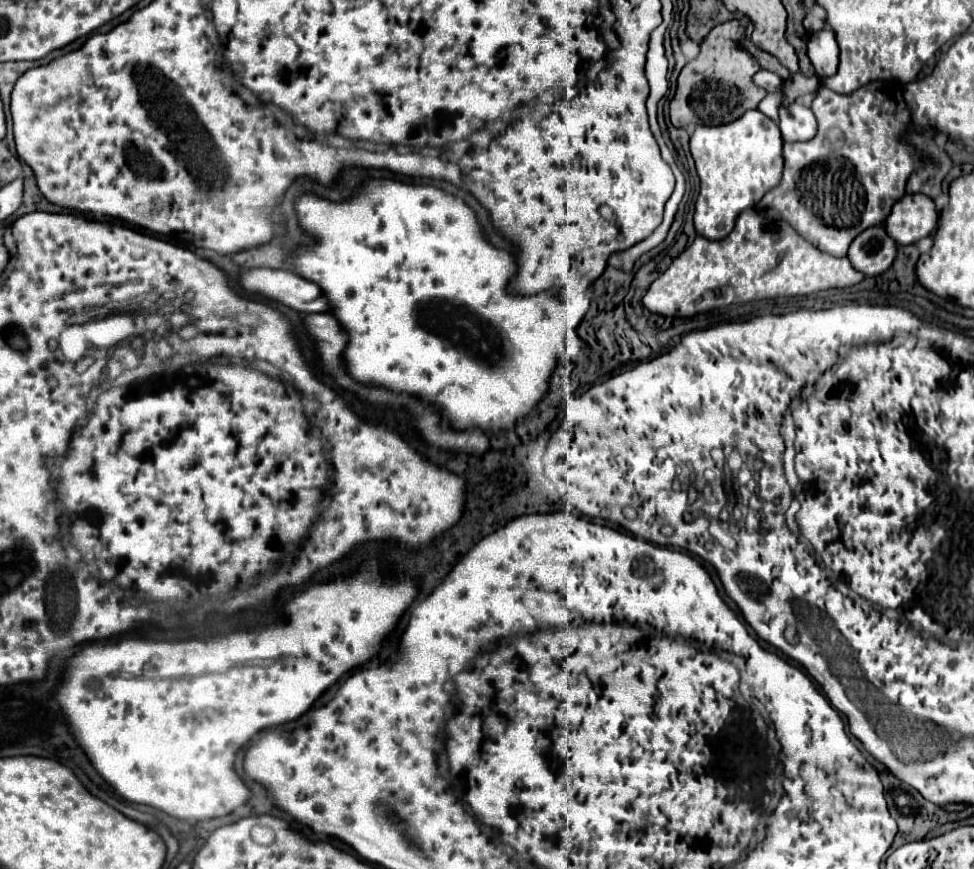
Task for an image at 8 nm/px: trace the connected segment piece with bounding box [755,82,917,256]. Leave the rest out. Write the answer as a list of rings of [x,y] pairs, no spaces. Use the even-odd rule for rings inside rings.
[[[871,82],[871,84],[865,84],[863,88],[855,90],[853,94],[837,94],[837,92],[831,92],[831,90],[819,90],[817,98],[813,100],[813,112],[815,112],[815,118],[817,118],[817,134],[815,138],[807,140],[807,142],[793,142],[793,144],[783,144],[783,158],[785,158],[785,168],[783,168],[783,178],[779,182],[779,186],[775,186],[773,190],[769,190],[757,204],[755,204],[755,212],[765,216],[765,212],[769,212],[773,218],[777,220],[785,220],[793,230],[797,230],[799,236],[803,236],[807,242],[811,242],[813,246],[817,246],[819,250],[827,252],[827,254],[833,254],[833,256],[845,256],[847,254],[847,248],[851,244],[851,240],[863,232],[865,228],[869,226],[875,226],[877,222],[881,224],[885,220],[885,214],[889,214],[893,202],[897,198],[901,198],[905,194],[905,182],[907,178],[911,176],[911,172],[915,170],[917,166],[917,158],[913,154],[911,148],[907,148],[905,144],[899,142],[899,134],[903,134],[909,126],[909,110],[905,106],[905,100],[903,100],[903,92],[901,92],[901,84],[899,82]]]

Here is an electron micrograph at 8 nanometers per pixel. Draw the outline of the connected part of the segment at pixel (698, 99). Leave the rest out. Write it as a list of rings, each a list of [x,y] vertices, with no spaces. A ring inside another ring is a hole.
[[[729,20],[715,26],[705,40],[701,42],[701,52],[695,60],[691,60],[679,74],[677,92],[669,106],[669,116],[673,126],[687,126],[687,124],[705,124],[705,126],[719,126],[737,120],[743,112],[757,108],[757,104],[767,96],[765,90],[753,86],[751,78],[759,70],[759,64],[753,56],[745,54],[739,47],[742,36],[739,28],[742,22]],[[703,80],[705,80],[705,96],[703,96]]]

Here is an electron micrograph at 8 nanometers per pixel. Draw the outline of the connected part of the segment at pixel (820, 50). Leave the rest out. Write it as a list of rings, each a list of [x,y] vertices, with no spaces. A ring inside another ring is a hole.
[[[831,28],[815,32],[807,48],[809,48],[809,58],[817,72],[825,72],[825,76],[833,76],[837,72],[840,51]]]

